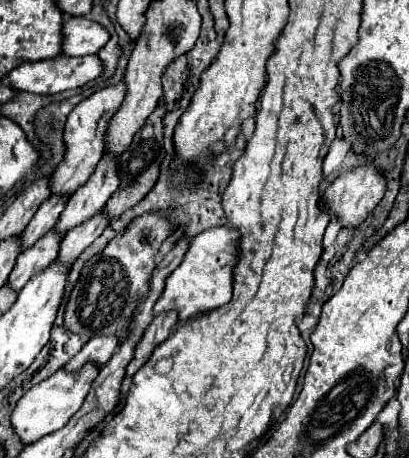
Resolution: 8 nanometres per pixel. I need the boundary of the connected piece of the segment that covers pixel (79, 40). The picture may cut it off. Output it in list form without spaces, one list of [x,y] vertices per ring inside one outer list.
[[[63,17],[63,55],[81,57],[97,53],[107,41],[109,33],[95,21],[87,17]]]

